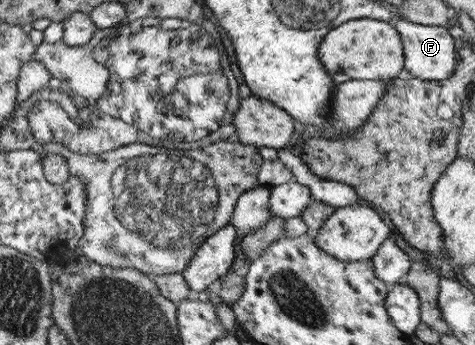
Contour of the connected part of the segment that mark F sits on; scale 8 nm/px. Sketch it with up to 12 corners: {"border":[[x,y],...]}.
{"border":[[392,20],[403,69],[440,82],[456,69],[444,26]]}

